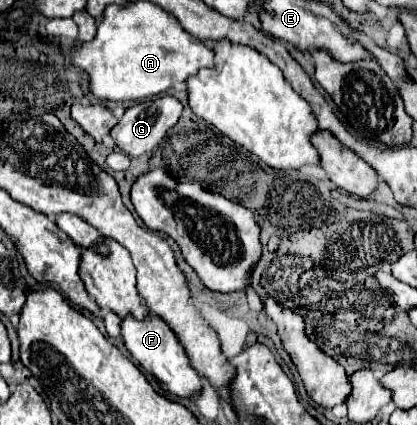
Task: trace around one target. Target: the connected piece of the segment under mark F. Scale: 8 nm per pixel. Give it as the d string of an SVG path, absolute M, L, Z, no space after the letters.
M131 314L121 318L121 338L129 354L143 366L143 370L151 372L165 390L177 396L193 396L201 390L201 380L195 368L189 364L189 358L185 354L185 348L179 344L177 336L173 336L173 330L155 314L147 314L145 318L135 318Z

